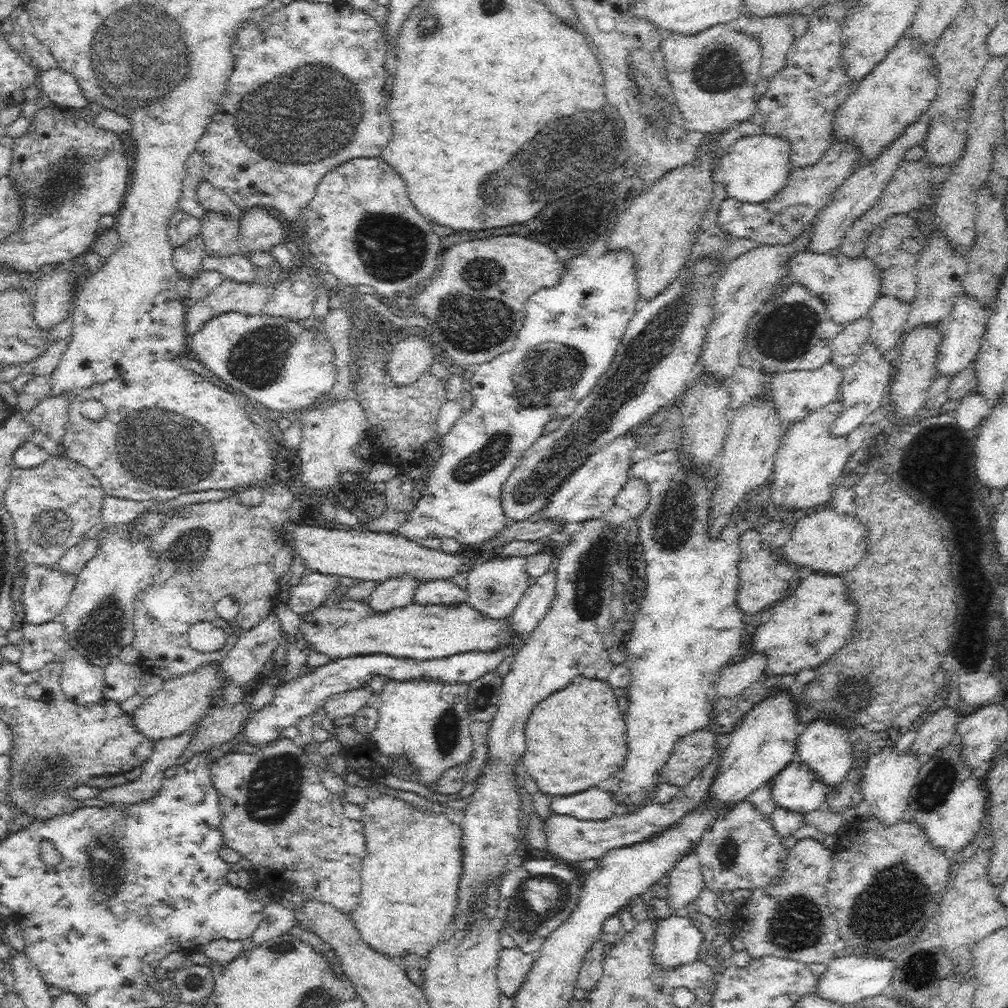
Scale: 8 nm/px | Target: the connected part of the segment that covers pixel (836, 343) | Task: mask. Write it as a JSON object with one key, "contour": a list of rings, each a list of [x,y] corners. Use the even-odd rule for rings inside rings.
{"contour":[[[864,316],[856,321],[846,323],[832,343],[832,360],[840,367],[854,364],[861,354],[861,346],[869,338],[871,328],[870,316]]]}

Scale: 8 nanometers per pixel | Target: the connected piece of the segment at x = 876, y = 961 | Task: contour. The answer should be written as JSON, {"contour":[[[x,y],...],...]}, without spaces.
{"contour":[[[850,954],[836,958],[834,956],[828,963],[828,969],[820,977],[818,989],[824,996],[832,1000],[854,1001],[882,994],[884,990],[892,990],[892,976],[894,976],[894,960],[882,956],[864,956],[864,954]]]}

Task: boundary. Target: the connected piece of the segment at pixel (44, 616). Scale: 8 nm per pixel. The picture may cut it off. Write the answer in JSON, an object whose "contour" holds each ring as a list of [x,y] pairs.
{"contour":[[[52,567],[25,569],[21,602],[26,624],[41,625],[60,617],[75,584],[74,575],[60,575]]]}

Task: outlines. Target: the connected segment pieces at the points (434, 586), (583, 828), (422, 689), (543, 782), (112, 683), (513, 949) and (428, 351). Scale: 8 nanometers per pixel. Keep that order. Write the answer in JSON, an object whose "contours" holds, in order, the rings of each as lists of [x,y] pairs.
{"contours":[[[[434,580],[428,583],[418,583],[409,604],[418,607],[428,605],[446,605],[464,601],[465,593],[453,581]]],[[[722,732],[712,733],[714,733],[714,744],[712,744],[714,752],[708,758],[708,763],[692,778],[687,786],[680,788],[678,795],[671,802],[663,806],[649,801],[631,813],[616,814],[608,820],[601,821],[581,821],[571,816],[553,813],[552,818],[546,824],[548,851],[552,852],[555,858],[560,858],[564,862],[580,862],[587,858],[599,860],[606,856],[607,852],[649,842],[656,836],[676,828],[685,816],[696,812],[695,809],[713,786],[720,766],[722,766],[722,750],[724,750],[726,735]]],[[[440,676],[392,677],[379,693],[376,726],[370,740],[383,752],[406,752],[420,769],[424,782],[437,780],[444,769],[468,760],[474,742],[470,726],[474,721],[468,704],[469,683],[464,680],[444,680]]],[[[578,675],[572,684],[534,706],[526,736],[528,748],[522,756],[524,766],[546,794],[576,794],[608,780],[626,766],[626,720],[608,682]]],[[[112,656],[103,669],[105,698],[121,702],[137,692],[141,678],[139,666],[125,664],[118,656]]],[[[513,943],[504,945],[497,968],[497,981],[501,992],[513,996],[524,984],[527,974],[535,963],[535,956],[524,952]]],[[[412,335],[404,338],[395,346],[388,346],[390,351],[390,361],[385,364],[387,377],[392,385],[396,387],[407,387],[409,384],[420,380],[422,373],[427,371],[433,364],[435,351],[426,339],[422,336]]]]}

